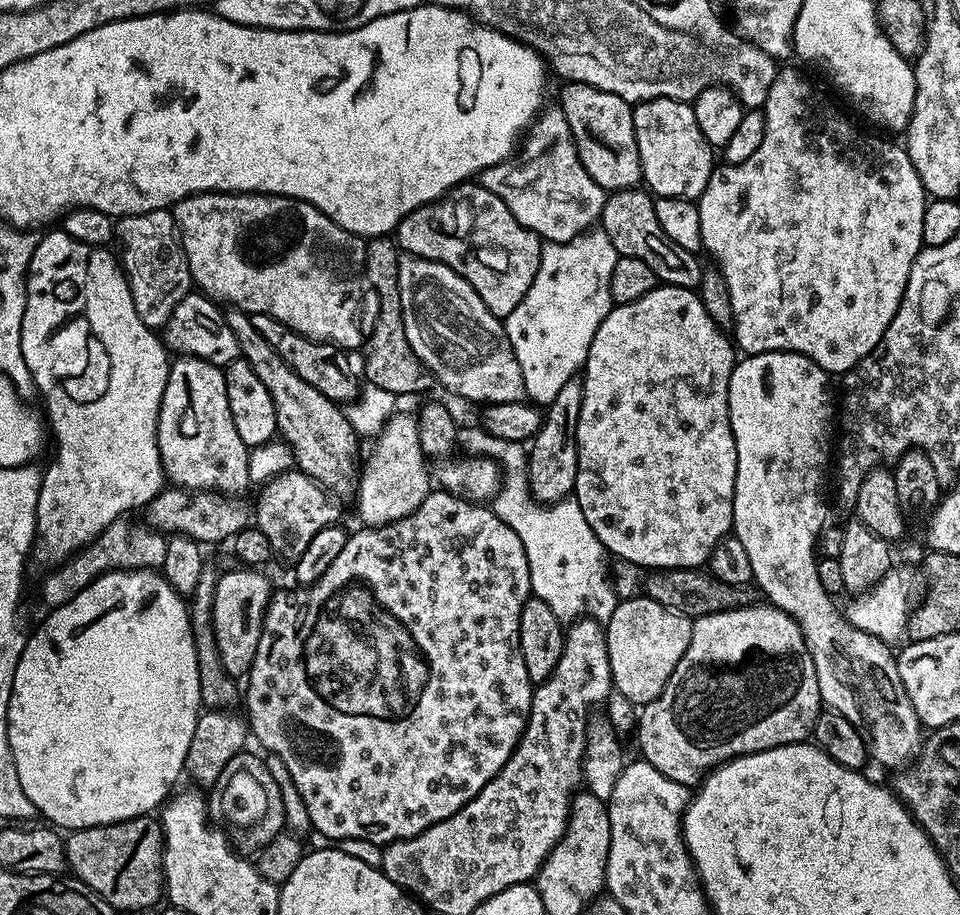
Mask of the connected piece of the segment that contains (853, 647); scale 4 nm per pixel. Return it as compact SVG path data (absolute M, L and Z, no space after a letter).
M763 352L737 359L730 374L728 391L730 426L738 454L732 532L750 557L752 578L762 596L764 591L763 599L798 622L810 658L814 658L821 701L831 711L845 716L858 729L873 761L889 764L892 770L900 770L915 759L920 749L922 725L902 686L896 656L885 641L858 631L841 615L839 617L837 601L829 592L822 590L822 582L818 579L817 540L830 520L828 504L824 501L824 475L830 472L828 443L834 440L833 425L832 428L828 425L832 408L834 416L834 400L832 404L828 380L829 373L797 352Z

